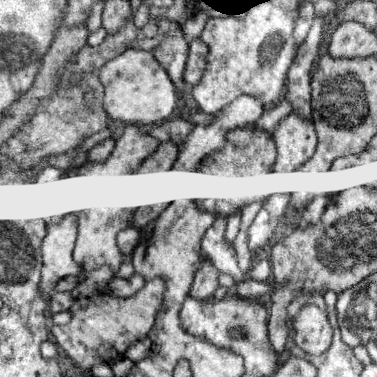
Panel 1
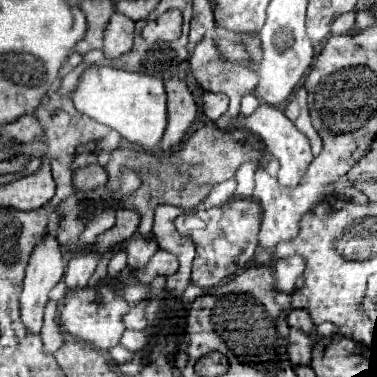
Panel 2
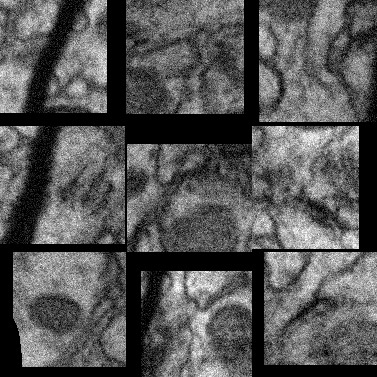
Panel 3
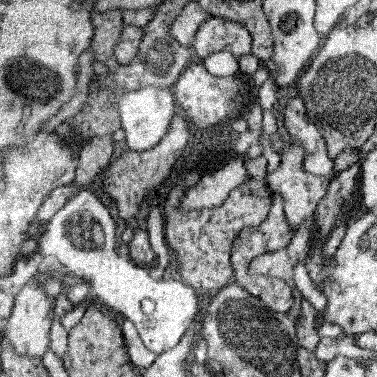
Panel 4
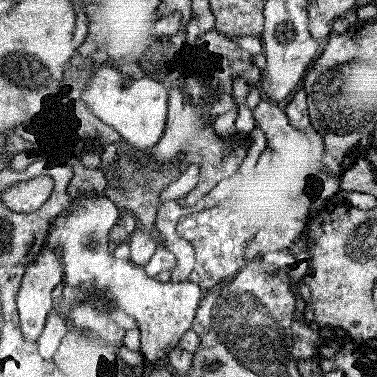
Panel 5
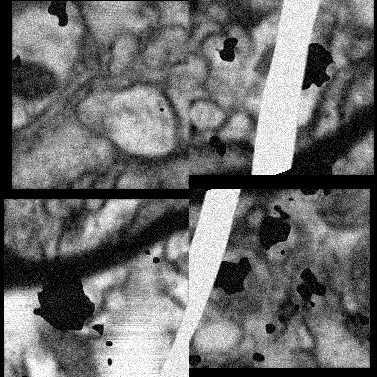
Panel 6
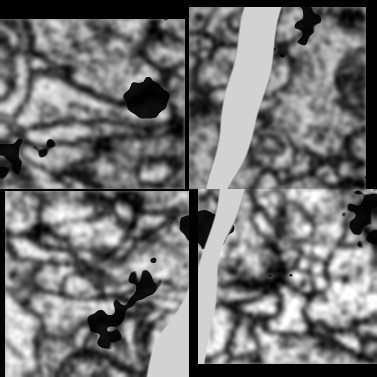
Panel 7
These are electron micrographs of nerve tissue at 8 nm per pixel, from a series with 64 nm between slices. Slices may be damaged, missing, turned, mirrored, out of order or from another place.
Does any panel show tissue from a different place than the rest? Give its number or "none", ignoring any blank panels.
7

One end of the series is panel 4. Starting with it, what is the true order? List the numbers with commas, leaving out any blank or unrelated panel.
4, 5, 2, 3, 6, 1

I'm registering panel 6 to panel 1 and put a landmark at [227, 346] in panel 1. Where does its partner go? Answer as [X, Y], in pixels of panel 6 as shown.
[225, 302]

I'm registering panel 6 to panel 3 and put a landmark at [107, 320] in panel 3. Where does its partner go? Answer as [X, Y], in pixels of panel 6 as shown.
[85, 91]

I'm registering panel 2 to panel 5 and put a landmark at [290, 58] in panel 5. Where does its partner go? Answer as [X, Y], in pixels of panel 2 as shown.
[290, 58]

